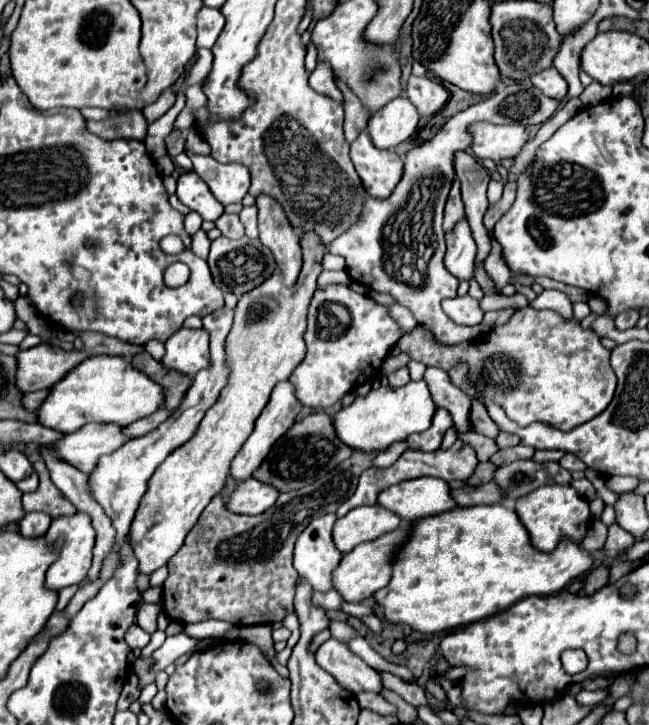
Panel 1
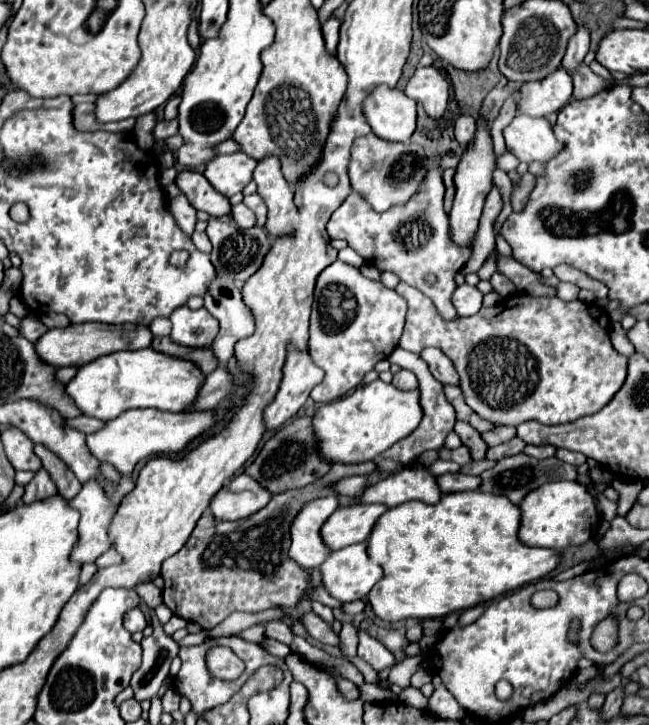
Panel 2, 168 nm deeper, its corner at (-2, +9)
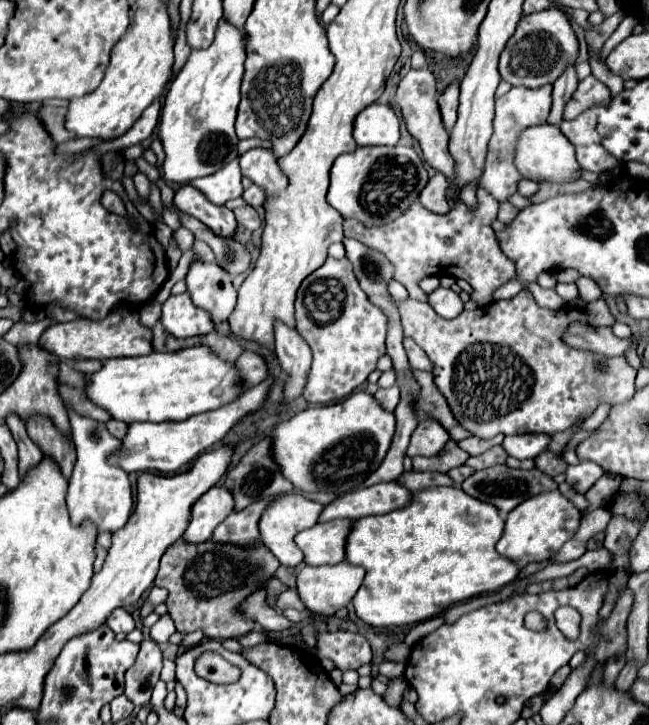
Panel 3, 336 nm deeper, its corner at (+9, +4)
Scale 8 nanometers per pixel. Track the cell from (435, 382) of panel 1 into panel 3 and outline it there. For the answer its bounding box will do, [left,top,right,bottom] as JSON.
[404,339,432,371]

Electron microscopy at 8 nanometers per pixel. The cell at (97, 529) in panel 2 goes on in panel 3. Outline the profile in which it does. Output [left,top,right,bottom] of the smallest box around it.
[66,411,132,531]

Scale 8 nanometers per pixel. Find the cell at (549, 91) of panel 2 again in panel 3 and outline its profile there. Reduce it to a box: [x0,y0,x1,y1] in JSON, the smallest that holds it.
[478,85,552,201]

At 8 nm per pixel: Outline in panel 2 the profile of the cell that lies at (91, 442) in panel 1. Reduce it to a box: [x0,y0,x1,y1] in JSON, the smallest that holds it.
[87,410,211,474]

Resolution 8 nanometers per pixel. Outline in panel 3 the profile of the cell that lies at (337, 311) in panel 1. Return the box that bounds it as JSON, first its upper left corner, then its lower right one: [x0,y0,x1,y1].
[294,257,386,403]

